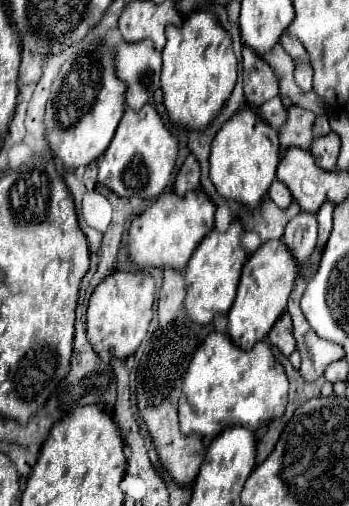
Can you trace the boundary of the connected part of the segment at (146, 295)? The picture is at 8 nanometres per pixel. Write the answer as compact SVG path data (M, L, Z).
M113 272L109 274L91 294L87 308L87 334L95 352L109 352L115 358L129 358L139 348L147 334L153 300L155 300L155 280L145 272Z

